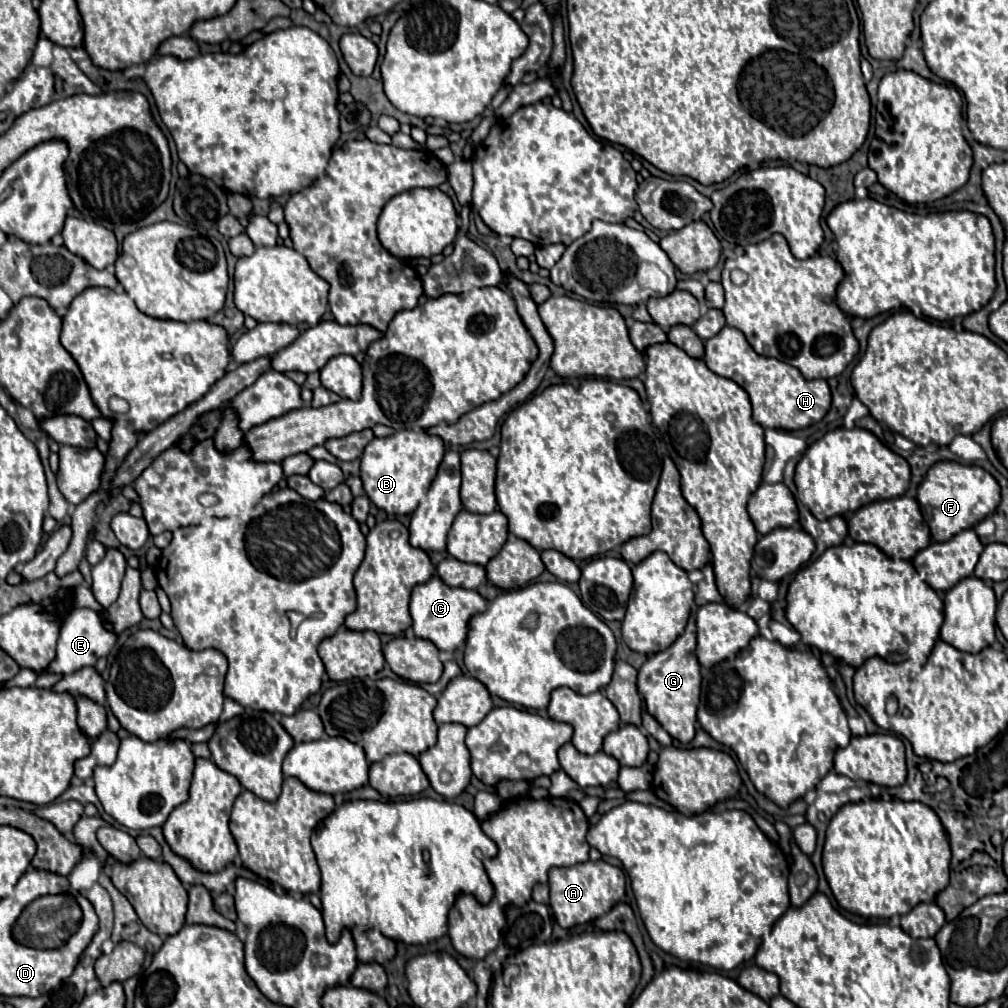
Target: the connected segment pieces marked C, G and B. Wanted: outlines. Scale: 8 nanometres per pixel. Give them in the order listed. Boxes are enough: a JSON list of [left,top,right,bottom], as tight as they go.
[[410,576,488,650],[638,616,700,744],[360,430,444,516]]

